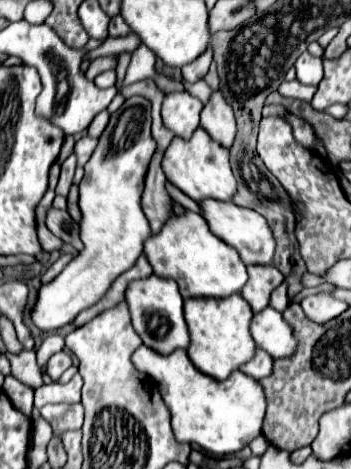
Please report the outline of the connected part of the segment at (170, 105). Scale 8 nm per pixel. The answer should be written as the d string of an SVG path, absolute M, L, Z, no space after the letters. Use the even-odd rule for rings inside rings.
M171 92L163 100L163 124L169 128L175 136L189 140L201 124L201 110L203 102L189 92Z

